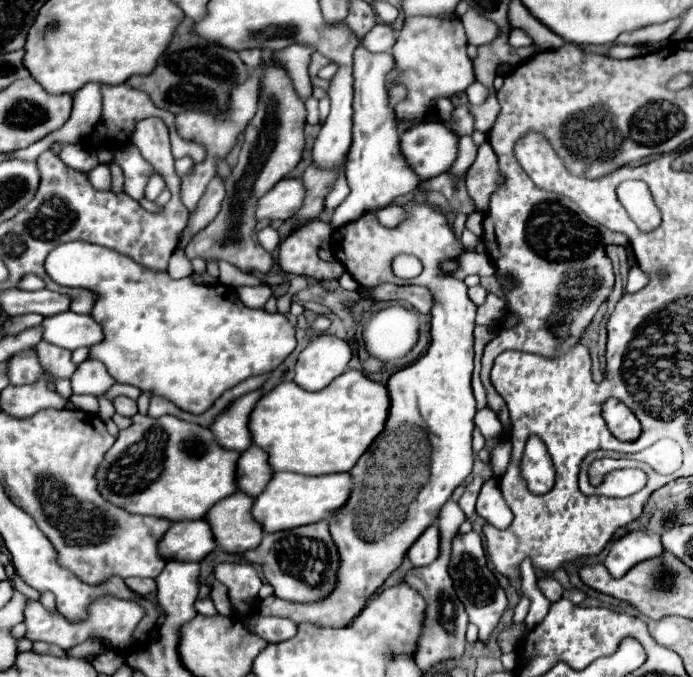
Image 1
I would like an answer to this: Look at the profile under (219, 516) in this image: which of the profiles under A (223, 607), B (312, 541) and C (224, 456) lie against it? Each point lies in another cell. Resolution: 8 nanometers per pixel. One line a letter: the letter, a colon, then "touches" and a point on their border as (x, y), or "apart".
A: apart
B: touches (254, 547)
C: touches (217, 502)

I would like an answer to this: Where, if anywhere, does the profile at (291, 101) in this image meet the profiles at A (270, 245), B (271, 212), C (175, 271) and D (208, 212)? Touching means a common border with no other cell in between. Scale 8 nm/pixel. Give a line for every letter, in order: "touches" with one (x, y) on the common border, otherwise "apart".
A: touches (262, 246)
B: touches (264, 193)
C: touches (185, 255)
D: touches (210, 221)

